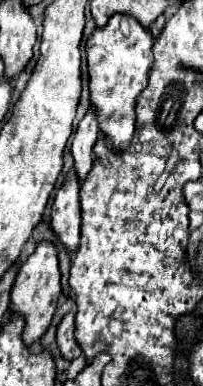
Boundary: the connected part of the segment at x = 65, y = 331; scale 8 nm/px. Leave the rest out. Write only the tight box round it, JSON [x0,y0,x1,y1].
[57,311,81,359]

